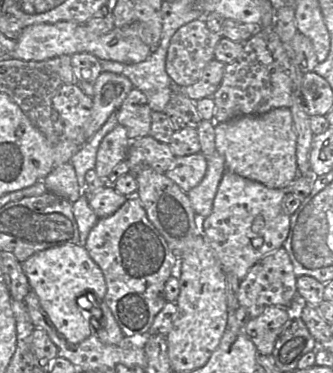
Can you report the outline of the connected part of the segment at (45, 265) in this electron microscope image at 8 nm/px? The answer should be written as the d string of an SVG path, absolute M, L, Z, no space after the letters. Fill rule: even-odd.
M78 244L64 245L64 246L52 247L49 249L37 252L22 263L22 268L23 268L23 271L26 275L26 277L27 277L30 289L36 293L42 308L48 315L53 326L69 343L79 344L80 342L84 341L86 338L88 338L91 334L93 334L93 328L91 325L92 314L91 314L90 310L91 310L91 308L94 308L94 307L100 308L99 302L100 301L104 302L104 297L106 295L107 286L106 286L106 281L105 281L103 271L98 266L98 264L90 257L88 251L86 250L86 248L84 246L80 246ZM84 295L87 295L89 298L94 298L95 301L93 303L91 303L88 299L81 298L81 296L84 296Z

